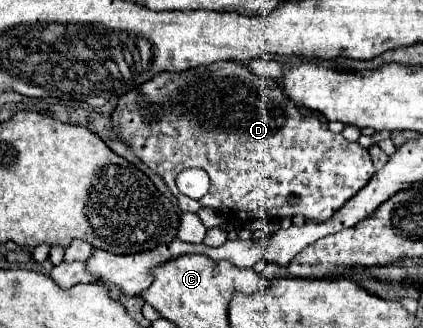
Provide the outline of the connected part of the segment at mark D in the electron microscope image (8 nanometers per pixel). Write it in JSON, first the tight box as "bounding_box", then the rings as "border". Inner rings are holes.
{"bounding_box":[111,60,375,222],"border":[[[233,60],[199,66],[179,74],[161,72],[153,80],[121,96],[111,120],[115,134],[167,182],[183,212],[195,214],[201,208],[213,208],[231,220],[247,220],[249,216],[291,218],[299,212],[305,218],[323,222],[375,174],[371,154],[365,148],[345,140],[341,134],[333,134],[317,112],[301,106],[297,108],[275,80],[257,76],[245,64]],[[185,168],[203,168],[209,174],[211,188],[201,200],[193,200],[177,190],[175,178]],[[289,196],[295,196],[297,202],[291,204]]]}

